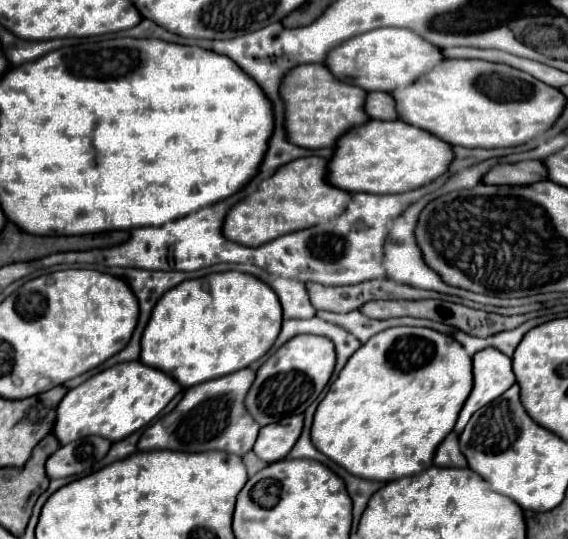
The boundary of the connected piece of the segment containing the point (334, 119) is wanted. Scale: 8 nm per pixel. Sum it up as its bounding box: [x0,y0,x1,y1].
[279,64,369,148]

